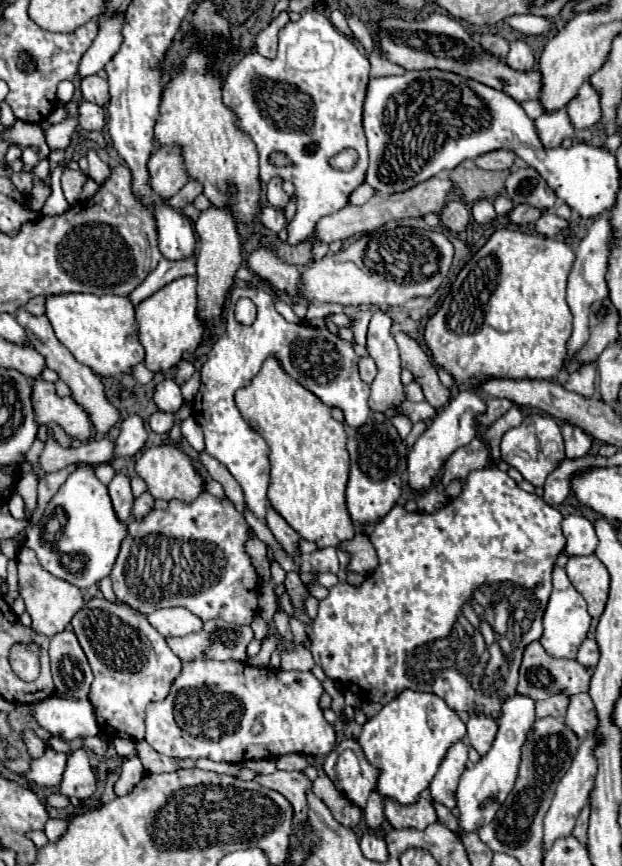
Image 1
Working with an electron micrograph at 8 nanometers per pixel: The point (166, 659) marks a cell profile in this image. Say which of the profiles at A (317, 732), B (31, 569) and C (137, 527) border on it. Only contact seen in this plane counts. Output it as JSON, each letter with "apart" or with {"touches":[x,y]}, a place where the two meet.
{"A":{"touches":[159,701]},"B":{"touches":[77,611]},"C":{"touches":[133,608]}}

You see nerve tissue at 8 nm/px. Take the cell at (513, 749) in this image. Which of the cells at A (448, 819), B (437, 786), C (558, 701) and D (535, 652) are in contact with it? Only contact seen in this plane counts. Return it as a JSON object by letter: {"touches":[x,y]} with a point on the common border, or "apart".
{"A":{"touches":[457,824]},"B":{"touches":[457,785]},"C":{"touches":[534,710]},"D":{"touches":[526,696]}}

